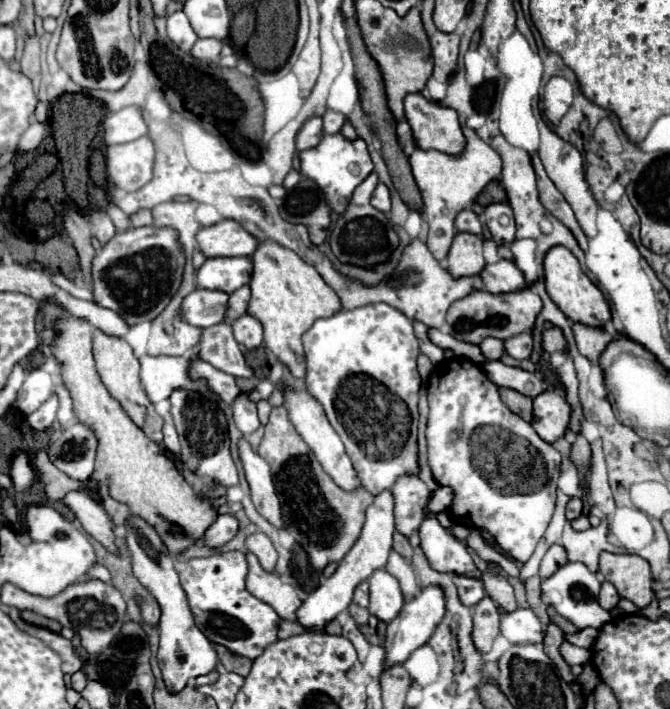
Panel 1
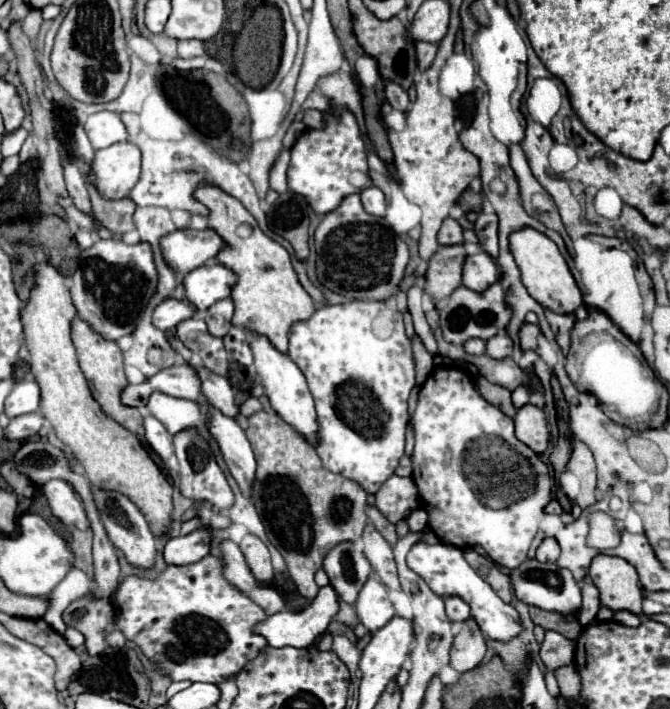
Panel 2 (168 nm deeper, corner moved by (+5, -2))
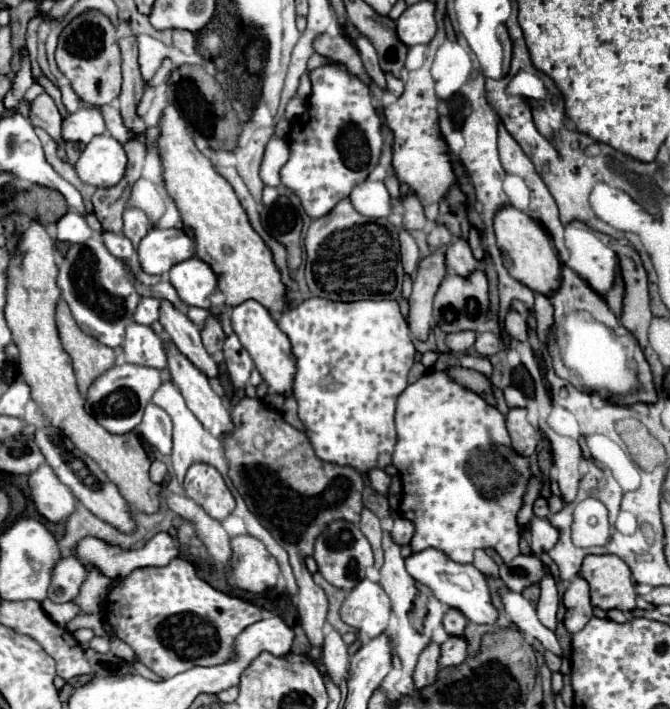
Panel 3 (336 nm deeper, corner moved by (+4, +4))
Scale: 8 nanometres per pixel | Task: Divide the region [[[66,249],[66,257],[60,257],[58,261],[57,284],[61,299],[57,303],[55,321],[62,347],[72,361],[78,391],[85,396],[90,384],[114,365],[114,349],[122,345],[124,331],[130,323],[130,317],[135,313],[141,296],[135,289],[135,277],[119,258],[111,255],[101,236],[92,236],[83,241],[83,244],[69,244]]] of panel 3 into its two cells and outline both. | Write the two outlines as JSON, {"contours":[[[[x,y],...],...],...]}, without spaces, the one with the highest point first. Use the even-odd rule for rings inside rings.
{"contours":[[[[99,235],[90,237],[83,244],[69,244],[66,249],[66,257],[60,257],[58,261],[57,284],[61,299],[66,301],[74,321],[84,333],[111,349],[120,347],[141,298],[135,289],[135,277],[119,258],[111,255]]],[[[64,299],[57,303],[55,321],[62,347],[72,361],[78,391],[85,396],[90,384],[114,365],[114,349],[84,333]]]]}

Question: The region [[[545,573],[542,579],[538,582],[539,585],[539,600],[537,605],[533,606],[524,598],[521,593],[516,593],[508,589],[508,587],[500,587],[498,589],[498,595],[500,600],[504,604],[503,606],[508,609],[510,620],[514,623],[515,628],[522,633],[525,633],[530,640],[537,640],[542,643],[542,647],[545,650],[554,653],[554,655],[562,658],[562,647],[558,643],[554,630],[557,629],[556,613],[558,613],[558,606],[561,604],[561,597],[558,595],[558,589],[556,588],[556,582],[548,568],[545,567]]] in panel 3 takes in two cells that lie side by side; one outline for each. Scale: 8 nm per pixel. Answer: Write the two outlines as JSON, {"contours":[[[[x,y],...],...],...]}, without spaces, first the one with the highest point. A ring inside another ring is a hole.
{"contours":[[[[545,567],[544,571],[544,576],[538,582],[539,600],[535,608],[540,623],[554,631],[557,629],[556,613],[558,613],[558,606],[561,604],[561,597],[558,595],[557,583],[549,569]]],[[[500,587],[498,595],[503,606],[508,609],[515,628],[525,633],[528,639],[542,643],[545,650],[562,658],[562,647],[558,643],[555,632],[540,623],[535,606],[531,605],[521,593],[511,591],[508,587]]]]}

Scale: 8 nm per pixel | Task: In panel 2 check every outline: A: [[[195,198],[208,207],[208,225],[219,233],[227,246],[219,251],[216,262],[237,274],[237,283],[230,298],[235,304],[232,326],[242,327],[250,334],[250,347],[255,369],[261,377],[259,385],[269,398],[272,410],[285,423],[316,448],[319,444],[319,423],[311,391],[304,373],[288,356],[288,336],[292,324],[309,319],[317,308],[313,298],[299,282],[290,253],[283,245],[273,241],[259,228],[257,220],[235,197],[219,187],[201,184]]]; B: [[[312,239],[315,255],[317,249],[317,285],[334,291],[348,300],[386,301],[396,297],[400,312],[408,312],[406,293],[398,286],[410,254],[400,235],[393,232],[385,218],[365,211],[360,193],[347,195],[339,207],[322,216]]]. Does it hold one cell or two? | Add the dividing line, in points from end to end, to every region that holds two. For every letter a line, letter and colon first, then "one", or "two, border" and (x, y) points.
A: two, border (250, 334), (262, 334), (279, 351), (287, 354)
B: one

